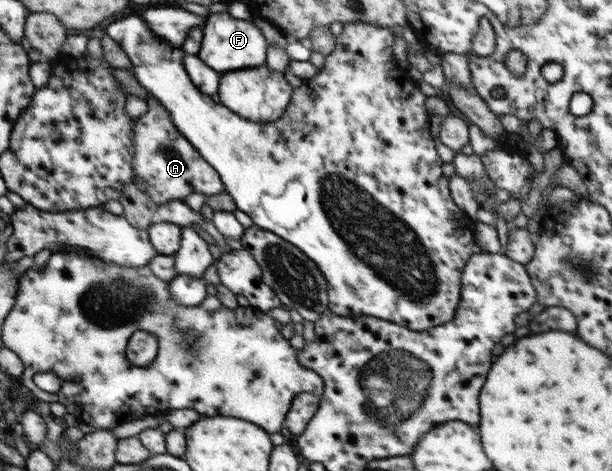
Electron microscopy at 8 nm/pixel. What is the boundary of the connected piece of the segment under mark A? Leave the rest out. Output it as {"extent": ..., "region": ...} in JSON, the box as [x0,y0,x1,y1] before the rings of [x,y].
{"extent":[135,99,225,206],"region":[[[148,99],[148,111],[136,118],[135,129],[135,177],[144,178],[141,186],[159,206],[180,199],[184,201],[193,193],[212,196],[225,193],[225,184],[219,174],[201,156],[186,136],[178,131],[170,119],[169,111],[158,101],[153,106]]]}

